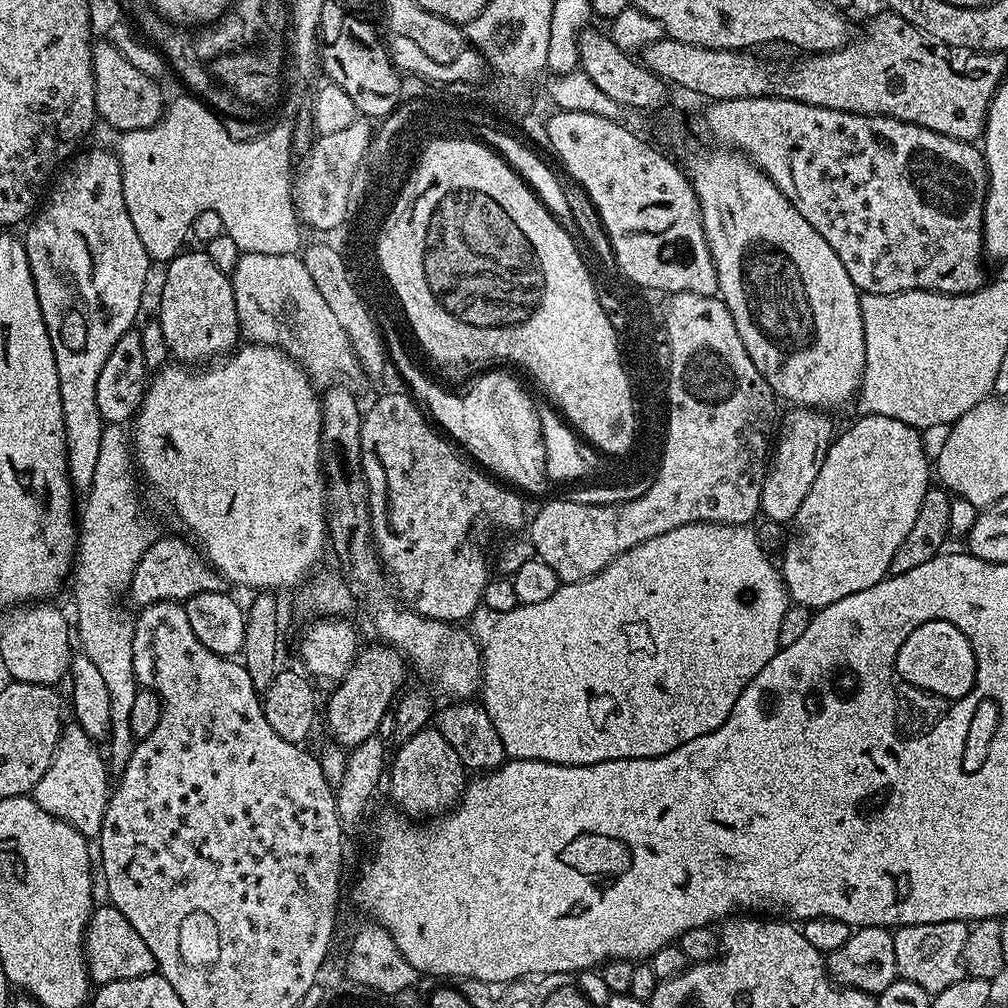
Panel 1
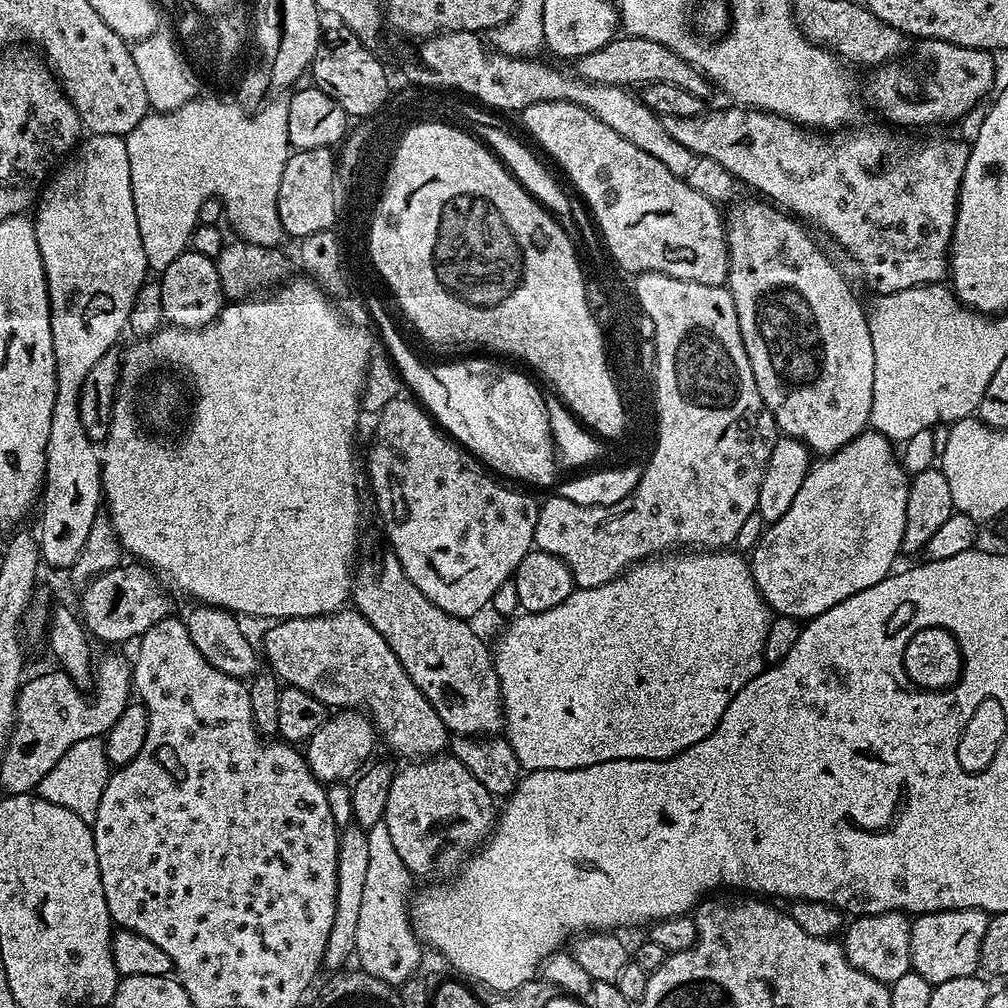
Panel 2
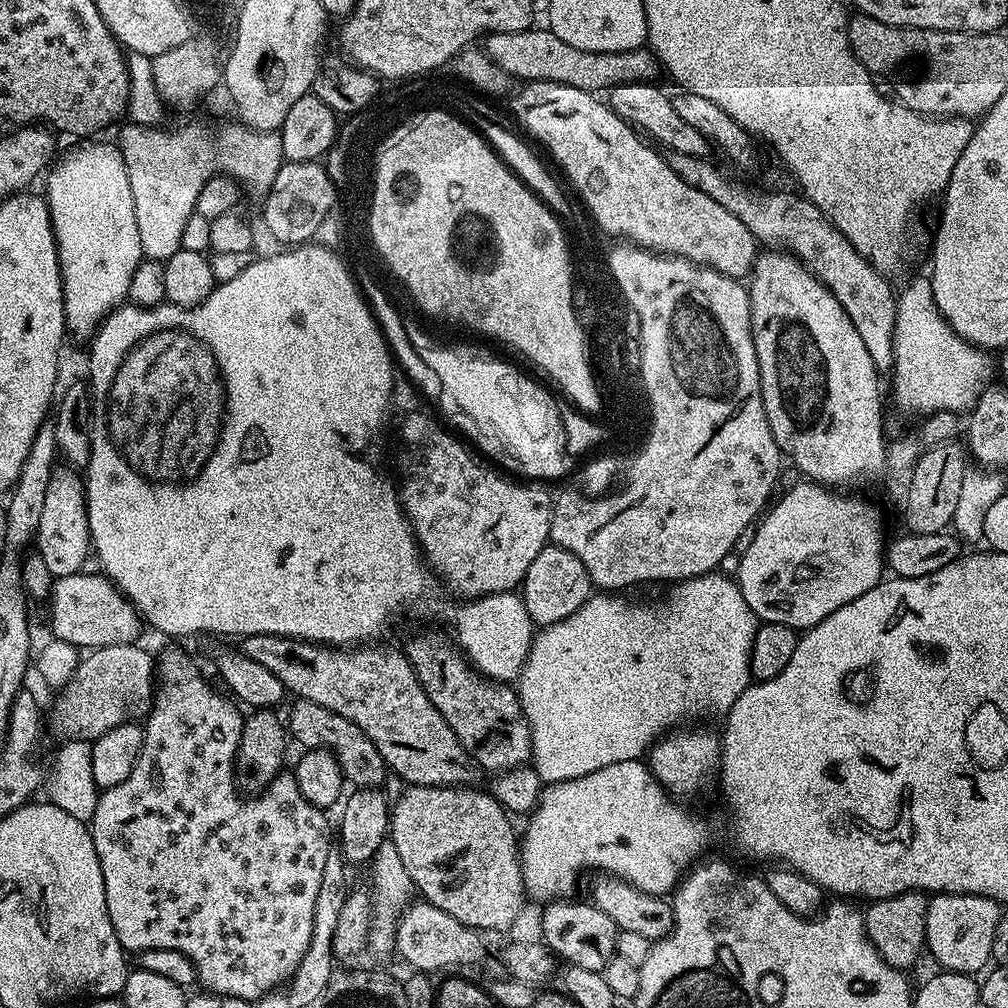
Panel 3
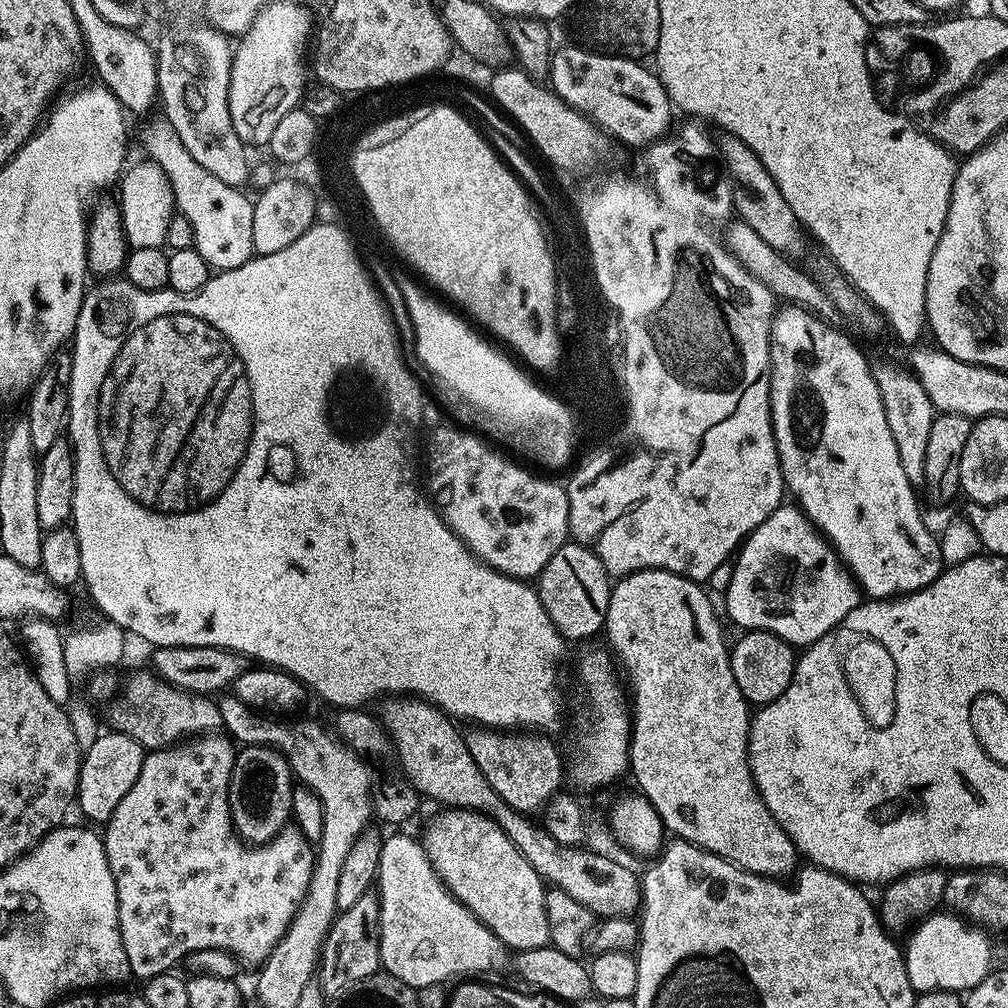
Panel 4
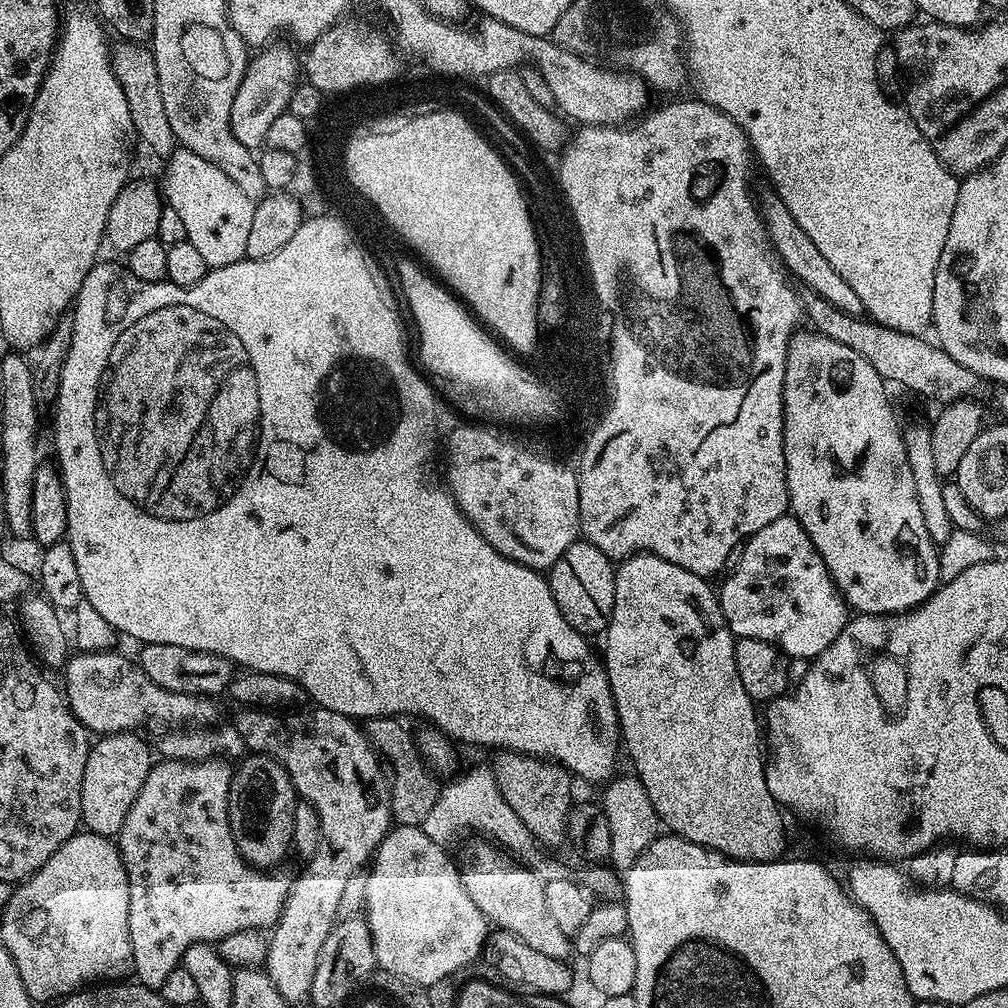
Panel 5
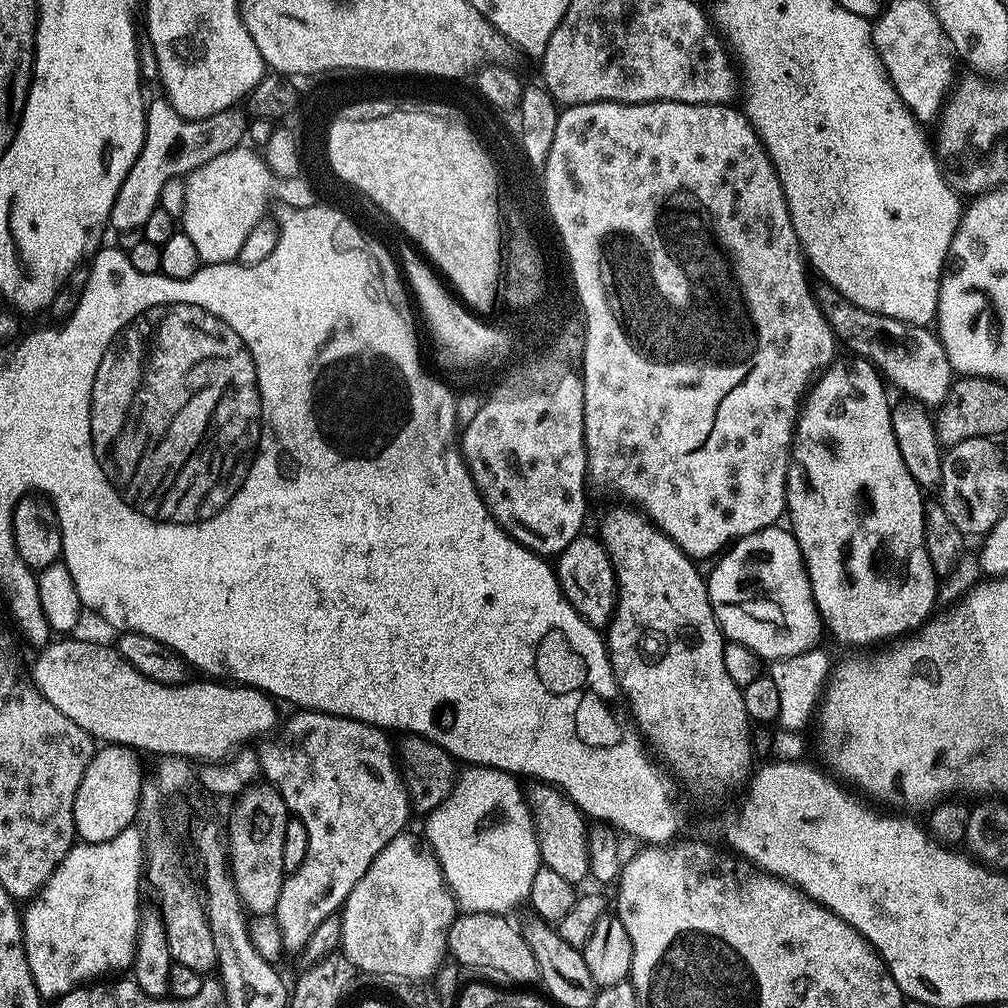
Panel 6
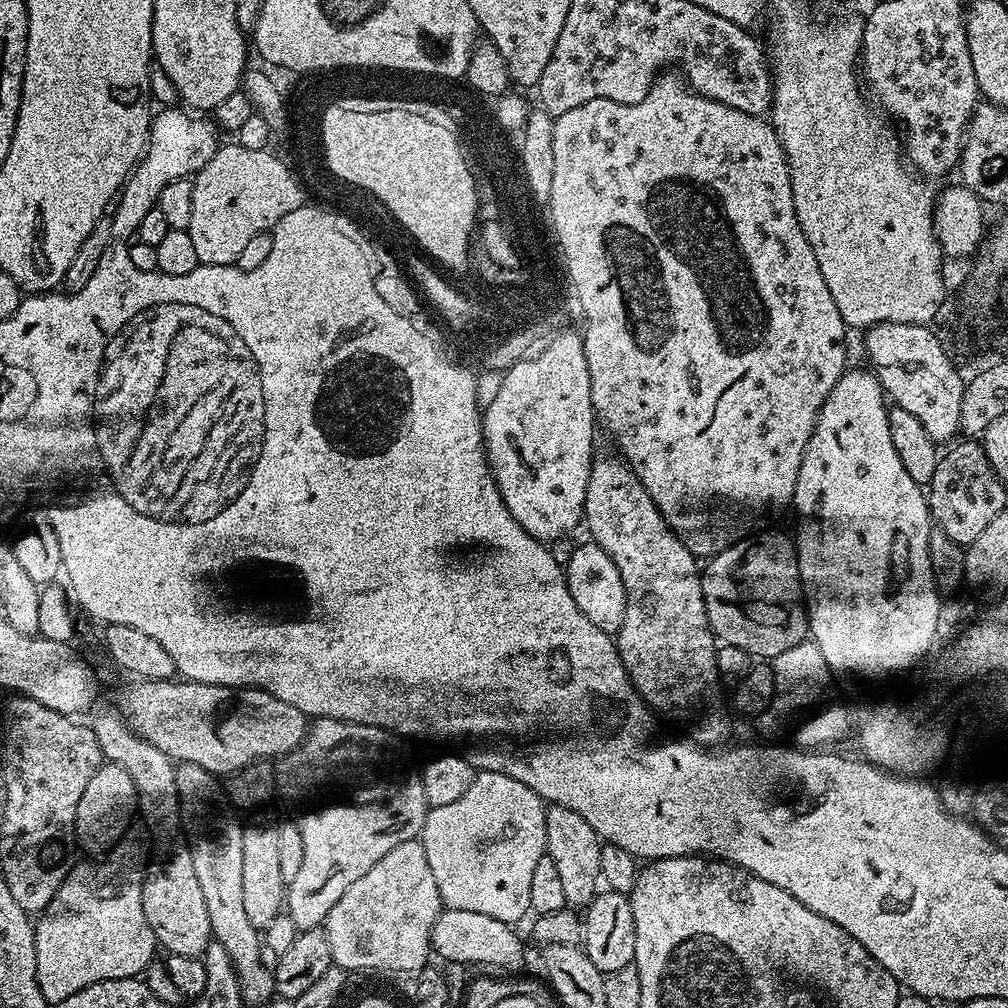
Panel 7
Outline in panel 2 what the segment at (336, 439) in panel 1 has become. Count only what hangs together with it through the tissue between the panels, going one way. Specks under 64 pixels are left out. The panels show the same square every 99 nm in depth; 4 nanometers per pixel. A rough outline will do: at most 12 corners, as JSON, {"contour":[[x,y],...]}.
{"contour":[[391,547],[363,553],[351,603],[449,733],[492,738],[491,647]]}

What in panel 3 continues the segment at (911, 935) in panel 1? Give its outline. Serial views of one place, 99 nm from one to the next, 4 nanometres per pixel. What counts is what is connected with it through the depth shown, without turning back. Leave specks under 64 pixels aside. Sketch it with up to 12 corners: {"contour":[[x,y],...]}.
{"contour":[[933,895],[924,943],[946,972],[983,973],[1000,901]]}

